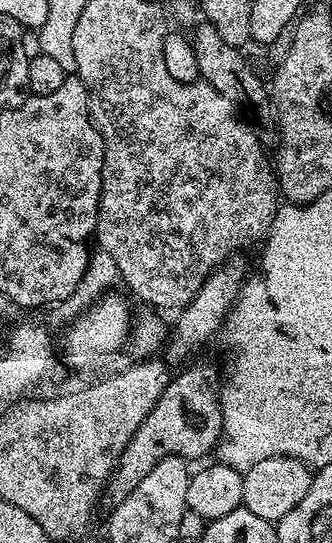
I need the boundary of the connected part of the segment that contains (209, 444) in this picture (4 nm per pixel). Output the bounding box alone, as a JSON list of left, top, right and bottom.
[104,366,222,507]

